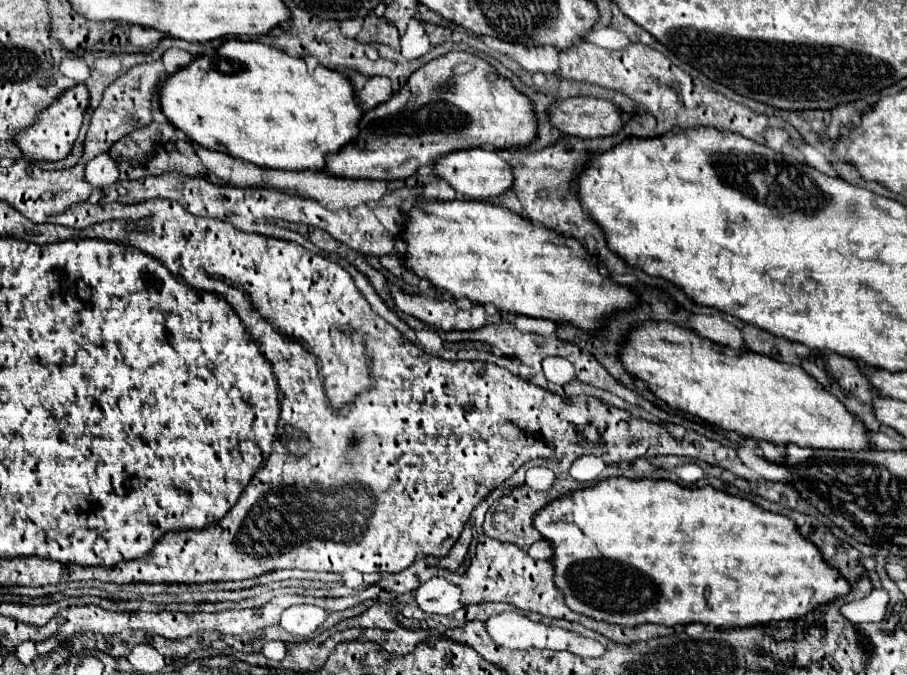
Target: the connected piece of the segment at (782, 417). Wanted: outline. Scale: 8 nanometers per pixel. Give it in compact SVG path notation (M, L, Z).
M646 322L630 332L622 348L624 368L644 380L670 408L704 418L746 438L772 444L798 444L828 450L874 448L868 428L798 366L776 362L756 352L720 346L672 322Z

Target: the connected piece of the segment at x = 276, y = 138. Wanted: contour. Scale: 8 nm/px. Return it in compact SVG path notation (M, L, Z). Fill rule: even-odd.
M230 40L230 42L224 42L218 50L210 52L210 54L204 54L200 58L194 58L194 62L190 62L186 68L178 70L176 74L172 74L170 78L164 80L162 88L160 88L160 108L162 112L170 118L170 122L182 130L194 144L198 146L204 146L208 150L220 150L220 152L228 152L230 156L234 158L240 158L240 160L246 160L246 162L252 162L256 166L262 166L262 168L274 168L274 170L310 170L310 172L322 172L324 166L326 166L326 160L324 156L326 154L334 154L338 150L342 150L342 146L346 146L348 142L352 142L356 136L358 136L358 130L360 130L360 120L362 120L362 106L356 104L356 90L350 82L348 76L344 76L342 72L338 70L330 70L330 68L324 68L322 64L318 64L312 74L308 72L308 66L302 58L294 58L294 56L288 56L284 50L278 50L278 48L272 48L272 46L266 46L266 44L260 44L260 42L240 42L240 40Z

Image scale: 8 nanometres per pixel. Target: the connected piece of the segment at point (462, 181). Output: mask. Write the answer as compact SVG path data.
M470 148L470 150L458 150L442 156L436 162L436 176L450 182L450 186L458 192L458 196L464 198L496 198L510 190L514 182L512 166L502 160L494 150L484 148Z

